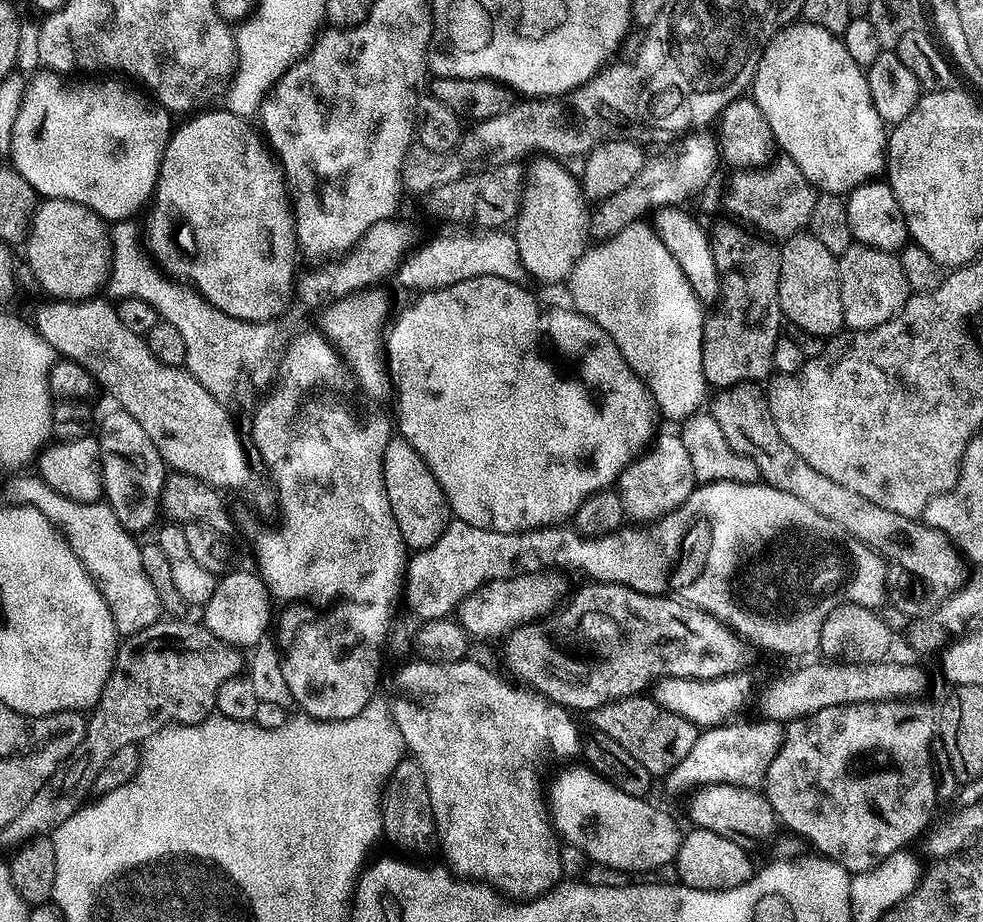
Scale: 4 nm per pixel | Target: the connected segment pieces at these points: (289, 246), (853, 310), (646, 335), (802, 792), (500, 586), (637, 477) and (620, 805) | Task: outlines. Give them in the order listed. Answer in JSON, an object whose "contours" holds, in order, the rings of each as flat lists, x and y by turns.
{"contours":[[[228,108,196,115,173,129,163,152,156,191,147,209,148,225,142,228,147,251,171,279,191,282,218,310,255,324,275,321,287,310,297,279,296,223,284,171,245,117]],[[853,242,838,258,840,262,840,285,842,286,842,314,849,329,861,332,882,322,893,320,906,306,909,298,906,274,895,252,874,250,865,244]],[[643,219,634,221,622,234,614,239,601,243,598,249,589,247,581,260,576,263,566,288,572,291,571,307,584,316,589,316,618,346,622,358,634,370,653,398,661,417,675,422,683,422,701,411,704,395,710,392,704,371,702,370,702,346,706,331,705,305,690,290,690,282,686,282,686,274,682,274,682,266,674,260,662,242,659,231,651,223]],[[901,698,839,704,787,721,782,746,766,770,763,794,783,827,809,840,819,855,842,865,845,873,865,872,890,854,907,849,911,840,923,834,932,811,938,808,932,746,938,736,938,712,922,701]],[[536,572,535,575,515,576,505,580,486,582,478,586,478,590,462,598,462,602,456,607,454,619,468,631,469,636,477,641,496,639,499,641,513,628,539,619,553,609,560,595,562,595,561,598,565,595,563,579,565,580,565,577,560,574]],[[657,435,650,450,629,461,618,481,620,497,624,502,624,514,632,522,655,522,668,512,673,512,698,487,690,454,679,435]],[[587,766,568,771,550,794,550,814,554,827,567,843,581,847,593,864,619,872,659,873,662,866,675,861,682,828,668,812,655,808,651,799,622,794,618,786,606,782]]]}

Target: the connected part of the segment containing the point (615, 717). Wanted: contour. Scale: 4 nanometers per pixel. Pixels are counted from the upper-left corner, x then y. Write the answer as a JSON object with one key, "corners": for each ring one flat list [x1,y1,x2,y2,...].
{"corners":[[641,694,630,699,618,700,613,704,604,704,601,708,594,708,590,713,592,728,606,734,606,738,614,738,614,742,638,758,646,770,650,770,653,778,667,777,668,773,690,754,694,742,700,737,701,729,694,722,674,714,659,704,651,695]]}

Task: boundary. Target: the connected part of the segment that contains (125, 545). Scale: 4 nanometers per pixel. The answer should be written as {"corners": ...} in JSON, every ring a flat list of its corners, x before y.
{"corners":[[24,474,13,475,16,477,5,486,4,496,8,499,5,501,9,505,26,504,29,508,46,514,46,518,50,518,50,522,56,525,68,537,68,545,72,547,76,557,80,559,82,566,89,572,92,576,92,581,94,581,98,586,98,590,106,598,106,602,112,611,117,633,124,638,138,636,142,630,159,624,162,619,162,609,160,599,158,598,158,590,154,590,154,586,150,586,150,578,146,578,146,570,142,570,140,544,137,537,133,533,127,532,122,526,122,522,118,522,118,514,114,514,111,506,107,502,97,502,94,504,74,502,70,498,63,496,63,494,58,494,58,490,50,490,50,486,46,486,46,482,41,480,39,475,20,475]]}

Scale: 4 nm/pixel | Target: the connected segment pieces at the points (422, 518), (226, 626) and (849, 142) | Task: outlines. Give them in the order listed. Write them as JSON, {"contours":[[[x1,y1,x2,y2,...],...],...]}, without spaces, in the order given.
{"contours":[[[393,438,386,446,384,485,386,498,390,498,390,510,394,510,394,522,398,522,398,530,402,530,405,545,412,550,434,546,450,523,448,499,422,454,403,438]],[[229,570,216,581,216,589,210,598,202,606,202,623,204,627,214,634,214,638,222,638,222,642,233,644,241,650,252,650,263,635,269,634,268,623,273,623,272,604,274,597,268,591,268,585,259,575,252,572,236,572]],[[793,22,779,29,773,40,763,45,758,70,752,75,750,96,770,126,775,147,791,157,820,192,847,194,885,171,884,119,874,110,865,69,850,58,837,33,807,22]]]}

